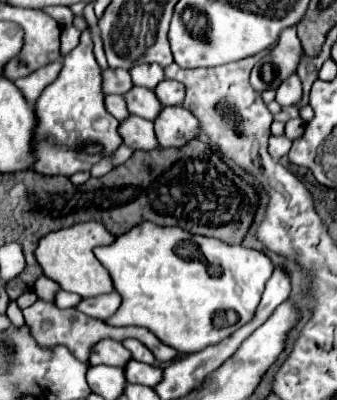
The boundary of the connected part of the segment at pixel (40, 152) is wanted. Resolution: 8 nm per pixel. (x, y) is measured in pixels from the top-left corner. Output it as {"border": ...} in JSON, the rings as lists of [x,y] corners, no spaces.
{"border":[[[84,30],[80,44],[64,56],[64,68],[60,76],[42,92],[36,102],[38,128],[34,134],[34,152],[38,162],[36,172],[72,176],[76,172],[88,172],[102,158],[114,154],[122,146],[118,132],[118,120],[104,108],[102,72],[92,54],[90,32]]]}

